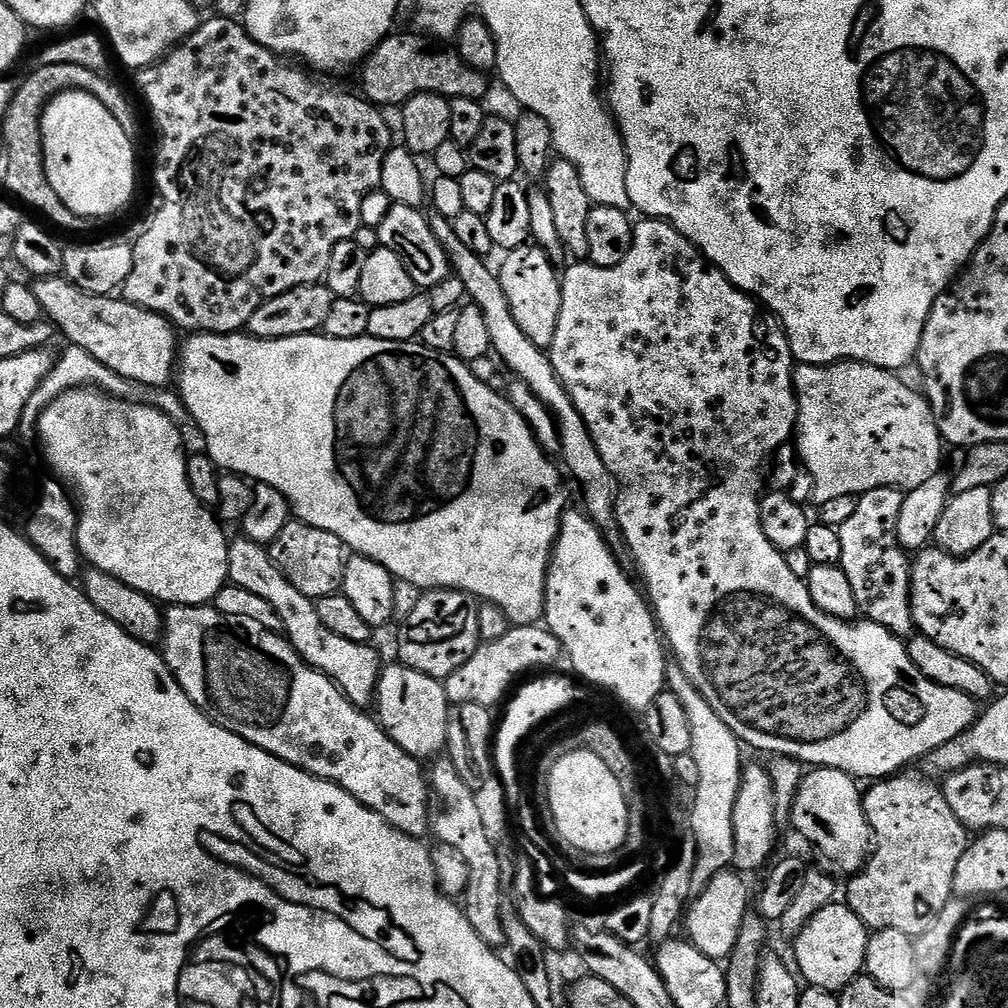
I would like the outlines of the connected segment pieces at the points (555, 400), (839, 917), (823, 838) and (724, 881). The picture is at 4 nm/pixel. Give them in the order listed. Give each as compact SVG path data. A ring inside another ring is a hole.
M432 210L427 213L430 226L438 238L438 242L444 248L448 256L451 271L466 286L466 297L471 303L482 310L482 318L486 318L486 330L490 333L492 352L498 357L499 363L505 369L508 368L516 375L515 379L536 395L538 402L546 406L556 420L556 428L560 432L559 455L564 456L563 467L568 467L567 475L580 483L584 491L583 511L596 523L597 528L604 533L612 551L620 554L625 551L624 535L620 532L620 525L616 523L616 494L618 485L616 479L606 470L606 462L602 462L602 454L598 454L598 446L594 446L594 438L590 438L590 430L586 422L582 422L582 414L574 406L566 386L558 378L558 374L552 365L552 357L545 349L534 346L526 334L522 334L518 322L514 322L514 310L510 310L510 301L506 298L506 290L502 290L502 282L495 271L488 269L489 261L483 256L474 254L454 234L451 220L442 218ZM500 355L500 356L499 356ZM508 367L508 368L507 368Z
M833 902L810 918L808 924L794 939L796 964L805 985L837 994L865 971L864 959L870 929L860 921L858 914L844 902Z
M813 767L800 781L792 804L793 824L826 859L847 874L863 869L870 855L870 829L864 813L862 788L853 777L837 768Z
M725 870L719 872L717 876L706 885L706 887L699 893L700 896L692 904L686 912L686 923L688 922L687 939L693 946L702 954L706 954L706 958L717 962L727 961L728 956L734 950L734 942L738 942L738 930L742 930L742 922L744 917L749 915L750 908L748 908L748 888L744 885L745 877L737 874L732 870Z

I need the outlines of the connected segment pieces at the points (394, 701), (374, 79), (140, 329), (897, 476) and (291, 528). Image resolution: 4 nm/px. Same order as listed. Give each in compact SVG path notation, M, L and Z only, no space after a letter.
M399 662L393 664L393 668L385 667L381 671L380 682L376 686L374 704L375 707L380 707L378 723L395 744L406 750L408 756L439 757L448 747L450 719L450 701L444 692L444 685L441 681L413 668L406 668Z
M390 34L374 49L367 60L363 61L362 96L369 104L375 104L381 110L389 110L395 106L403 106L407 100L418 94L438 94L449 100L454 98L470 98L483 101L488 92L488 79L485 73L474 70L462 62L460 55L454 50L443 52L431 39L423 35L396 36Z
M63 275L37 279L32 284L32 289L38 297L39 304L42 305L44 316L56 325L57 333L61 337L65 336L71 347L86 350L86 354L98 358L102 366L110 366L110 370L122 374L122 378L132 381L137 386L145 384L148 390L164 390L171 385L168 384L171 380L173 383L174 373L178 368L178 340L176 344L178 332L172 321L145 308L127 304L123 298L117 298L115 295L90 294L71 284Z
M845 360L839 364L800 364L793 371L796 388L796 431L794 447L800 463L812 475L817 505L834 498L861 497L870 490L898 488L911 490L930 482L941 471L942 441L932 407L919 391L899 380L895 371Z
M295 518L289 519L282 534L278 534L278 538L270 546L270 555L278 570L282 570L284 577L294 586L294 590L310 597L314 602L335 596L344 587L349 553L346 545L326 530L304 524Z

